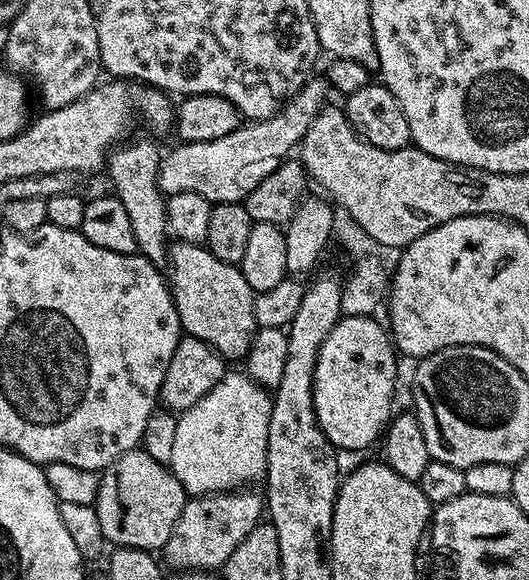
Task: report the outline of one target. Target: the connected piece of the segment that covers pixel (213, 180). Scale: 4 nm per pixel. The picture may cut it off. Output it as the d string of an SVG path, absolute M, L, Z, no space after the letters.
M310 76L290 101L275 115L262 121L243 123L231 135L223 135L223 139L211 139L203 143L177 143L170 153L166 152L161 159L161 191L168 195L195 191L195 195L203 195L211 203L241 203L245 198L267 179L290 156L289 153L300 146L307 135L307 127L325 108L330 100L331 86L328 76Z

